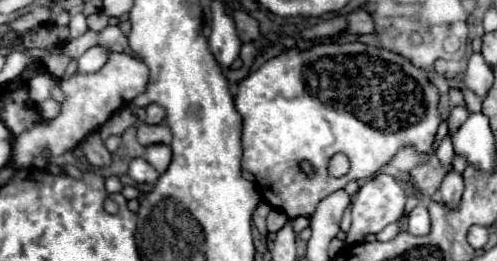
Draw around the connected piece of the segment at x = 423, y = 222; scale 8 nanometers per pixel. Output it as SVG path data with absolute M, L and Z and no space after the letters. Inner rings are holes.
M424 203L414 207L412 213L408 215L408 233L418 235L418 237L430 233L430 213Z

